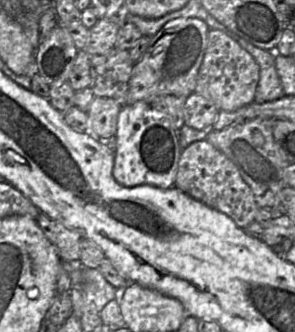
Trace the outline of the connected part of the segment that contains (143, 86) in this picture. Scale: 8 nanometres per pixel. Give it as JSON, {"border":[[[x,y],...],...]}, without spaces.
{"border":[[[177,18],[167,22],[151,38],[143,57],[135,63],[126,104],[139,101],[149,104],[154,98],[164,95],[187,98],[194,93],[198,72],[208,45],[209,30],[208,25],[199,18]]]}

